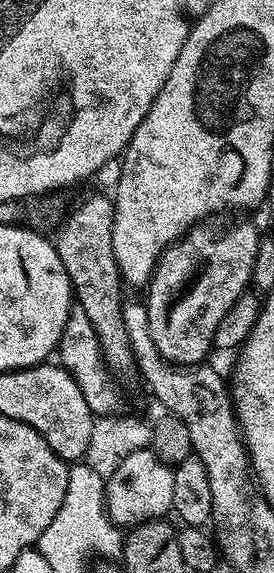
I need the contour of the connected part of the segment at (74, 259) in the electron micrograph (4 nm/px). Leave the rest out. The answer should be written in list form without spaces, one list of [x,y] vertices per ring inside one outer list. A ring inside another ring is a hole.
[[[93,193],[90,197],[85,197],[73,210],[64,214],[63,220],[60,222],[57,237],[55,236],[55,244],[59,259],[63,259],[63,267],[67,271],[69,281],[73,284],[73,295],[75,298],[76,308],[83,311],[83,315],[87,315],[87,319],[91,319],[91,323],[95,327],[95,333],[99,335],[99,343],[101,344],[101,354],[105,357],[105,364],[113,370],[114,374],[122,375],[135,365],[132,347],[129,345],[127,330],[123,323],[123,292],[121,293],[121,285],[123,286],[123,278],[117,260],[115,259],[115,247],[113,246],[113,220],[115,219],[115,211],[113,210],[112,200],[101,193]]]

